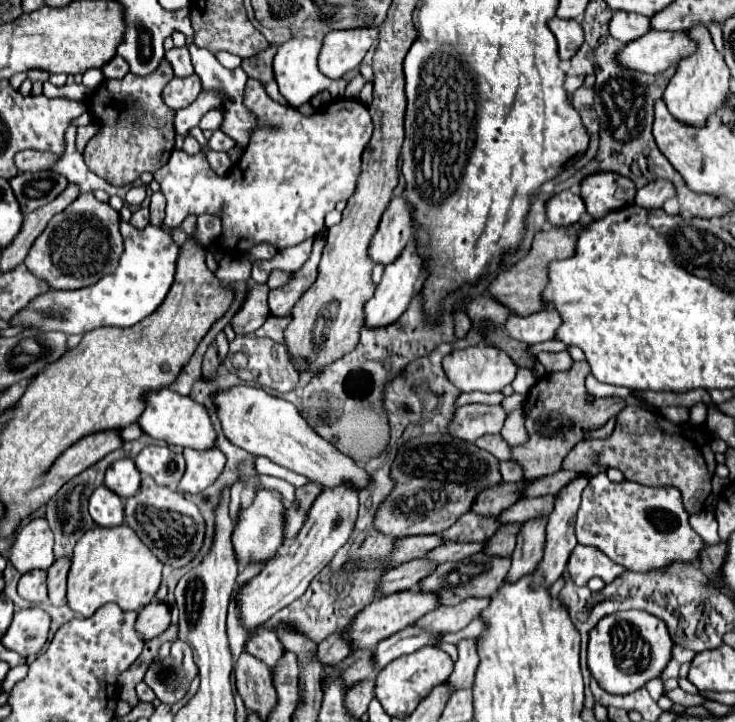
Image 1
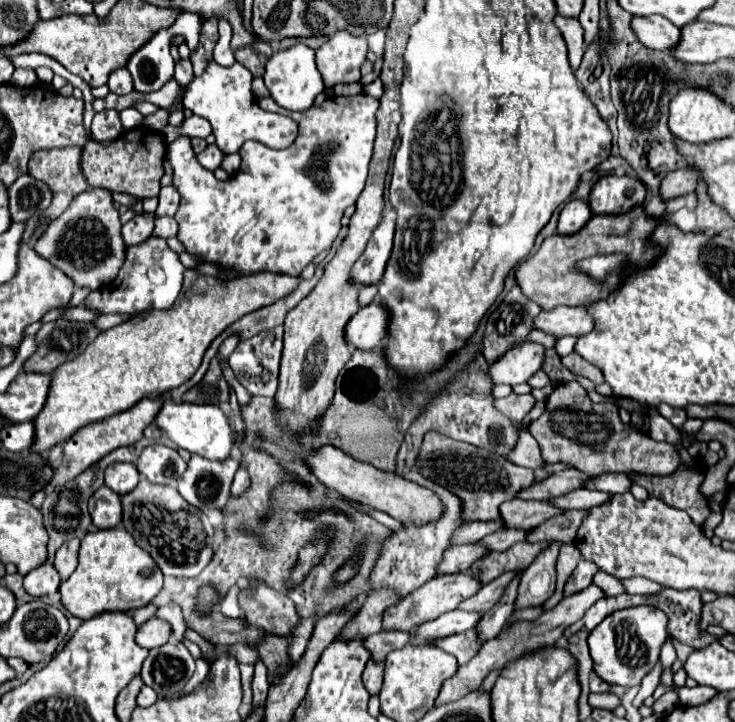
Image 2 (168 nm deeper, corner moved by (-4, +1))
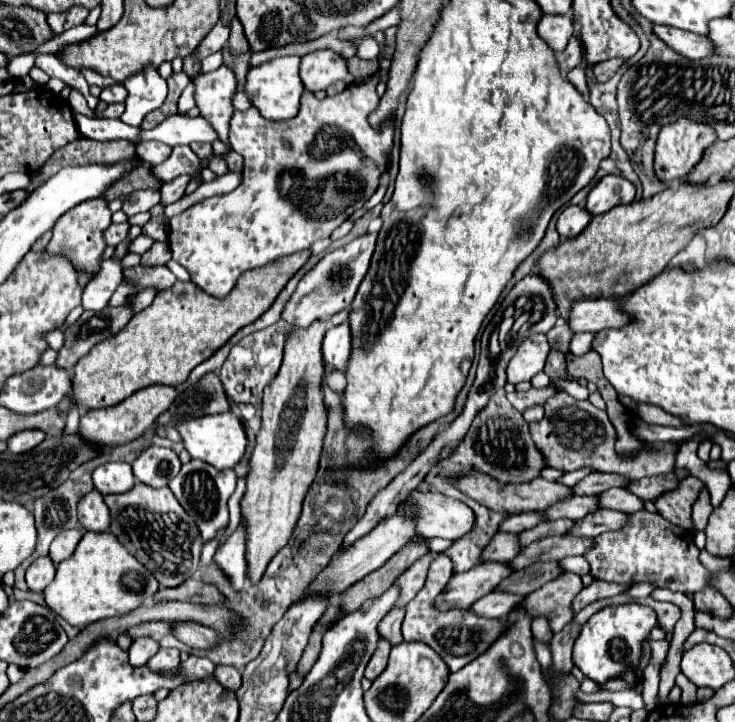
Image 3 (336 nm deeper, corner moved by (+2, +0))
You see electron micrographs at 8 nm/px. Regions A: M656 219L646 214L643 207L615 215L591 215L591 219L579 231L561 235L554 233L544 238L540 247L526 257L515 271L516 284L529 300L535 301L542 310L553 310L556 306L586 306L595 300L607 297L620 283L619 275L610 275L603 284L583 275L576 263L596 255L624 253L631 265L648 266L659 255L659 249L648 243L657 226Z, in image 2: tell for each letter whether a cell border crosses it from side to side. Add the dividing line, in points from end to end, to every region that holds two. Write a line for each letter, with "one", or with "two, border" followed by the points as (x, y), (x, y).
A: one

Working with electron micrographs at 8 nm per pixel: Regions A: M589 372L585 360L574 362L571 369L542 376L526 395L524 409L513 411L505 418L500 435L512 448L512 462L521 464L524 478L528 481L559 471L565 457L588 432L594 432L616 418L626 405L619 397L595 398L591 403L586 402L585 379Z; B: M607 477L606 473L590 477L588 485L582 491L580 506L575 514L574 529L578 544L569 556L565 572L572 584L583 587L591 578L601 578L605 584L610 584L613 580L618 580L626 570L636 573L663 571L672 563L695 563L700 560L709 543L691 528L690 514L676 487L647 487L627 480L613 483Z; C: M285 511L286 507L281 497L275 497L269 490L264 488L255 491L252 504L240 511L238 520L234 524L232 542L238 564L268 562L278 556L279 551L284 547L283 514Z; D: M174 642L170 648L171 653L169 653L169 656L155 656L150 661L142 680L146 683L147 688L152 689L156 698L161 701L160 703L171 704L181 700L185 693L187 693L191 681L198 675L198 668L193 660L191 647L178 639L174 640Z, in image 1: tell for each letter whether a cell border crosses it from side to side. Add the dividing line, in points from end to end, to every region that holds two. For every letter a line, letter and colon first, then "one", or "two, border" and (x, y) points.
A: two, border (523, 409), (527, 439), (522, 444), (512, 448)
B: two, border (578, 544), (584, 544), (604, 552), (613, 561), (626, 569)
C: one
D: one

